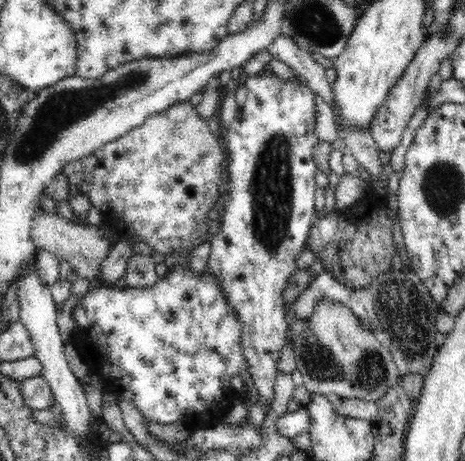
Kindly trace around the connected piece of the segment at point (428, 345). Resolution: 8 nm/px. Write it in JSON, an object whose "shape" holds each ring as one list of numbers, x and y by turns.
{"shape":[[398,267,379,275,369,288,351,290,337,282,333,275,323,271,303,289,303,293,291,303,291,315,299,320,307,320,313,314,318,302,329,300,349,307,359,321,365,321,367,328,385,347,397,362,398,373,426,375,432,365,438,347,434,343,436,318,441,309,432,299,427,287,411,267]]}

